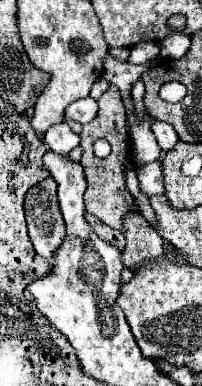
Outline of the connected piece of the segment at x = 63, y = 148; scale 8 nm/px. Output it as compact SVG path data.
M61 122L45 132L43 142L57 154L69 154L75 146L79 146L79 136L69 128L67 122Z

